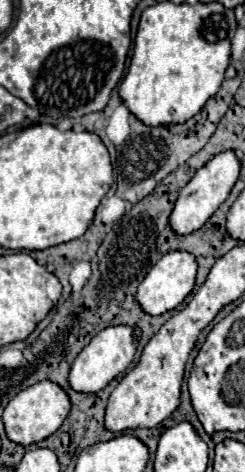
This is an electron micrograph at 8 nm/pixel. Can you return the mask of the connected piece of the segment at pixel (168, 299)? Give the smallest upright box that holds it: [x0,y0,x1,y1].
[138,252,198,316]

